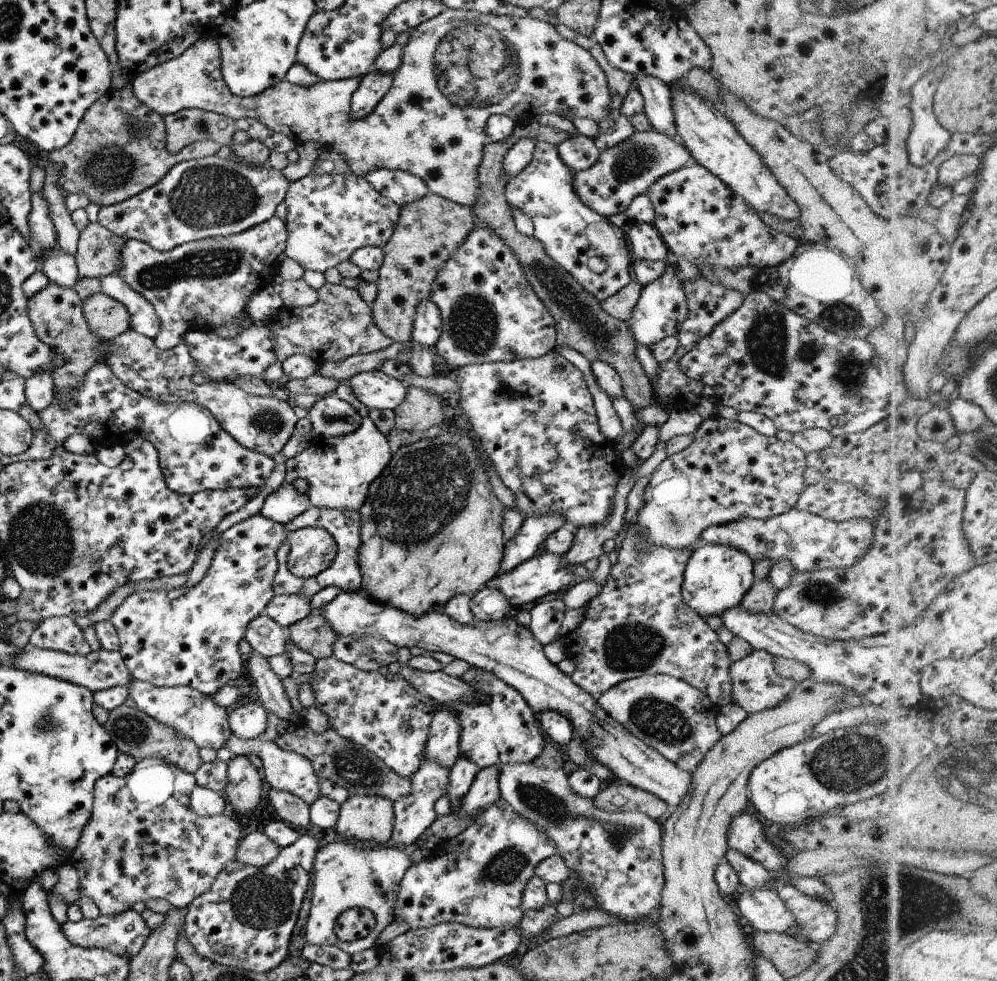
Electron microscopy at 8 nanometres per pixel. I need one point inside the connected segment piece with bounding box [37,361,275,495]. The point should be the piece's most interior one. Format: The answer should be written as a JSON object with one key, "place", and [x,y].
{"place":[194,453]}

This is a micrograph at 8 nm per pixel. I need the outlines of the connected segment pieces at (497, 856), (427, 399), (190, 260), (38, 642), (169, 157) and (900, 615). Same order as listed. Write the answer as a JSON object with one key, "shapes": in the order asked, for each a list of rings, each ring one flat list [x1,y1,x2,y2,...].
{"shapes":[[[493,804,481,811,469,827,453,838,440,841,427,858,407,868,396,892,394,919,403,919,410,929,427,928,446,922,479,928,517,928,522,916,522,910,518,907,521,891,533,876,532,868,546,856,555,854,554,842,546,833,517,813]],[[409,385,403,402,393,410,394,425,386,439,393,452,400,446,423,438,423,430,433,425,442,425,439,396,430,390]],[[275,215,240,233,189,241,168,251,155,250,137,239,124,239,124,245,120,246,115,274,154,308,160,322,159,332,153,339,154,345,161,350,169,350,181,342,184,333,193,329,213,331,215,335,223,338,238,335,243,329,248,329,253,323,244,316,245,303,255,290,273,282,272,278,277,274,279,262,283,257,285,243,284,222]],[[66,616,43,619,30,634,28,646,51,649,70,655,85,656,91,652,81,635,81,629]],[[110,88,103,96,97,97,97,100,85,110,71,140,65,146,49,151,47,160,56,164,58,168,57,184,65,195,81,193,87,196,91,203,104,207,121,202,153,186,165,176,169,168,178,162,213,156,219,150,220,146,216,142,195,141,187,146,183,145,179,152,167,152,165,129,163,117,139,102,134,97,131,88]],[[939,470,925,472,916,478,915,482,909,485,907,490,907,499,899,510,903,510,903,516,885,516,880,514,875,518,875,532,873,532,873,546,863,555,861,560,857,560,849,568,838,569,819,569,806,573,793,573,790,576,790,582,780,591,776,591,776,597,772,604,772,612,775,613,782,621,789,623,791,626,802,630,804,633,811,633,829,640,848,641,857,640,866,636,880,635,890,629,900,629,907,627,909,622,921,618,921,614,927,611,933,604,937,596,945,592,949,585,958,576,977,566,975,555,972,553,972,546,968,543,968,538,963,534,963,512,966,509,966,499,968,492,966,489,959,489,942,478,942,472]]]}

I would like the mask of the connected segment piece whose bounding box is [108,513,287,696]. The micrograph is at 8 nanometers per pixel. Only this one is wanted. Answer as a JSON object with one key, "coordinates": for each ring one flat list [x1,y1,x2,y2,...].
{"coordinates":[[256,513,247,519,240,521,228,529,225,529,216,540,216,549,209,568,205,573,205,576,190,587,183,587,180,591,173,590,140,590,128,594,123,602,112,612,112,615,108,618,109,622,113,625,115,632,119,639,118,653,121,654,121,658,129,671,131,679,137,679,138,681,145,681,153,684,156,687,176,687,179,685,187,685,195,690,201,692,202,695,214,696,215,692,219,690,223,685,227,685,227,682,235,680,239,677,241,667,244,666,244,661,240,658,238,651,238,642,243,638,247,623,254,619,257,615,263,612,264,606,271,600,274,595,272,591,272,582,276,573,276,552,280,547,280,544,286,540,287,531,282,527,282,524,267,520,260,513]]}

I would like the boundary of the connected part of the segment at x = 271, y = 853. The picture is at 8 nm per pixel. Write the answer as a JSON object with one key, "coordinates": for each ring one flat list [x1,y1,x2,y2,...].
{"coordinates":[[251,831,239,842,234,859,237,862,256,867,269,864,280,848,263,833]]}

